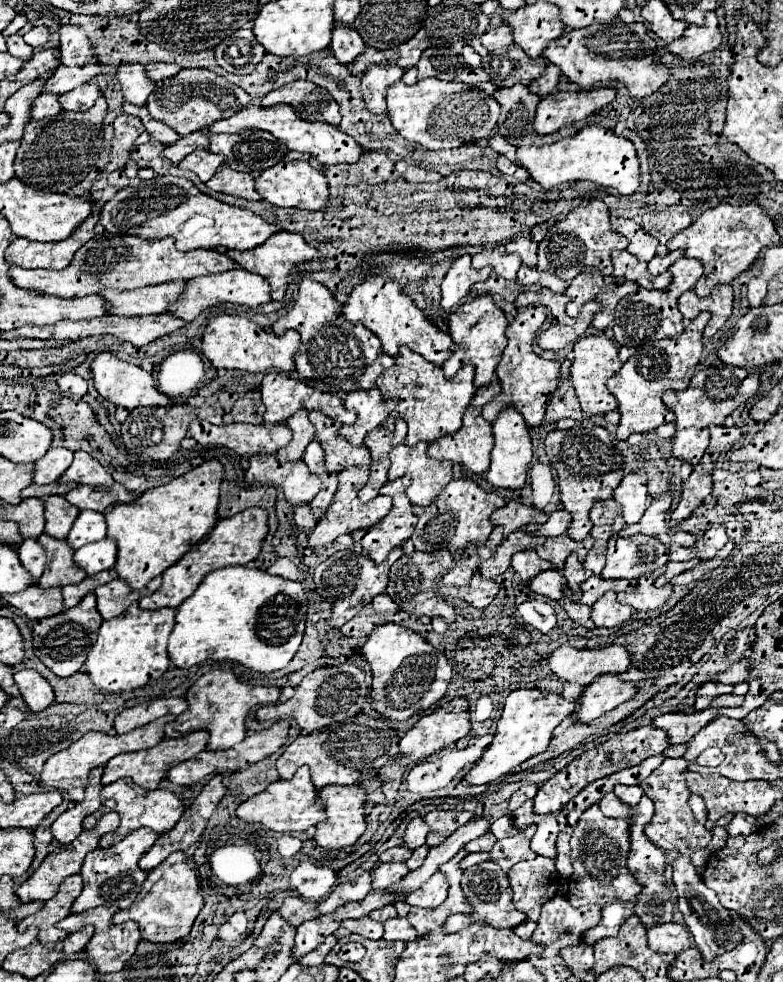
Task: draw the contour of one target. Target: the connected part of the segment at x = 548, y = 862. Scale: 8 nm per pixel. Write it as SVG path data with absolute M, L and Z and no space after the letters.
M549 857L519 861L509 869L513 903L527 915L527 921L537 921L541 905L557 895L557 879L555 859Z

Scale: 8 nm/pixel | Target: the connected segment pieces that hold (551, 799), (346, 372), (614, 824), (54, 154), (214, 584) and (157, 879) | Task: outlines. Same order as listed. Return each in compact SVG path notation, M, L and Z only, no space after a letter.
M649 725L649 727L639 727L627 733L617 733L611 739L607 739L605 743L593 747L591 751L581 753L577 759L573 759L563 771L559 771L555 777L551 777L549 781L545 781L537 795L535 795L535 813L555 813L559 809L563 809L581 789L585 789L589 783L593 783L595 779L607 777L609 773L621 771L625 767L633 767L639 765L641 761L645 761L651 755L659 755L669 747L669 737L663 729Z
M309 277L299 281L299 295L295 305L273 323L273 333L283 335L287 329L295 329L301 335L301 345L295 353L295 369L303 381L325 393L335 393L341 399L359 387L359 375L365 363L373 363L381 353L381 341L365 325L351 323L341 313L341 303L329 293L329 289Z
M593 803L579 817L573 837L571 837L571 863L575 873L569 877L567 899L573 907L613 901L631 901L641 891L641 885L625 869L625 857L629 855L629 825L625 819L605 817L599 803Z
M99 97L95 107L85 113L61 113L49 121L29 121L15 157L15 177L35 189L65 193L95 167L103 149L101 121L107 113L105 97Z
M233 565L211 571L197 591L177 609L177 623L169 637L169 657L179 669L207 659L229 659L251 671L283 669L297 653L307 621L307 593L297 581L269 575L263 569Z
M171 853L161 865L149 871L141 893L137 899L127 907L113 915L113 923L125 923L135 921L139 925L141 937L151 943L173 943L189 935L193 921L197 919L201 907L203 907L203 895L199 891L199 879L197 879L197 865L193 857L187 853Z

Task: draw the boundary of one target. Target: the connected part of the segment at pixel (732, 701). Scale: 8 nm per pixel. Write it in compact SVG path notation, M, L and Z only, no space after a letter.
M721 695L717 699L713 699L711 707L737 707L743 703L743 697L739 695Z

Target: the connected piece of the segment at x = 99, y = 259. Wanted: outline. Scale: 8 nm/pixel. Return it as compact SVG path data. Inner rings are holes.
M103 235L103 237L93 237L89 243L85 243L73 257L71 265L61 271L21 269L17 265L11 265L7 275L21 289L33 289L39 293L49 293L59 297L81 297L81 295L99 293L103 287L125 291L125 289L137 289L145 285L167 283L175 279L189 281L199 275L211 275L211 273L221 273L229 269L237 269L237 263L233 263L233 259L213 249L195 249L195 251L181 253L175 249L173 239L145 241L145 239L137 239L129 235L125 237Z

